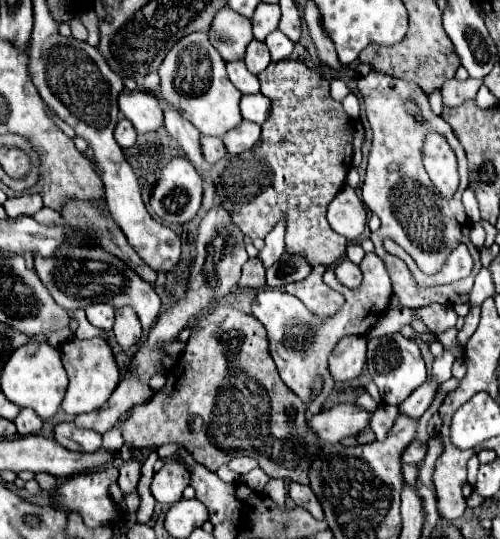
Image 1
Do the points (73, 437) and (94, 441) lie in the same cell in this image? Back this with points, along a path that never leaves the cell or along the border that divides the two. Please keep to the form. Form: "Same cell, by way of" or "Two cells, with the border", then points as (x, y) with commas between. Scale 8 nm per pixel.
Same cell, by way of (84, 438)

